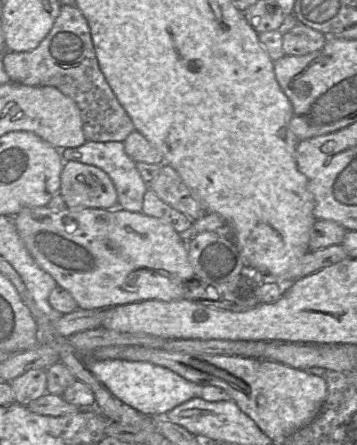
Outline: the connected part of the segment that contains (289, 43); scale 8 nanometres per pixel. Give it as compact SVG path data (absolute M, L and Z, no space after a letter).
M297 23L283 34L283 51L285 55L306 55L323 48L326 40L324 33Z

